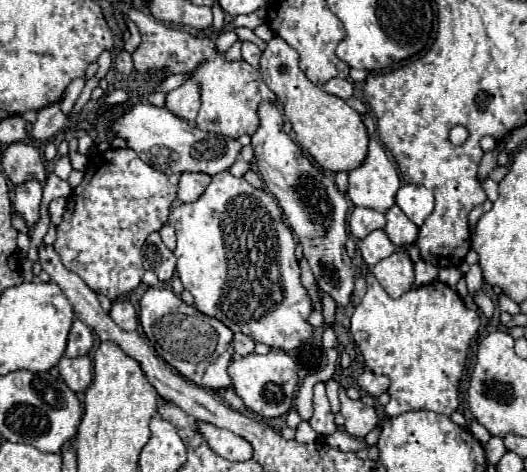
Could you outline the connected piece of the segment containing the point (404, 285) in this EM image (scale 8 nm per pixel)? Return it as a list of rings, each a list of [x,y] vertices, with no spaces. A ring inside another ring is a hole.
[[[395,251],[391,257],[379,261],[373,269],[373,275],[379,279],[381,287],[393,297],[401,297],[413,287],[415,271],[409,255],[405,251]]]

